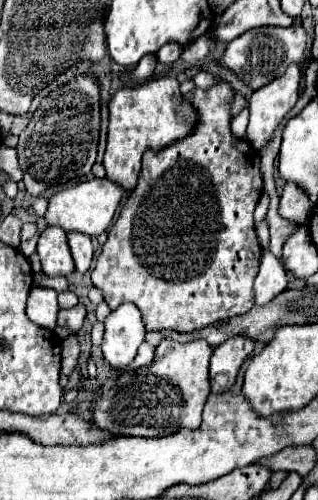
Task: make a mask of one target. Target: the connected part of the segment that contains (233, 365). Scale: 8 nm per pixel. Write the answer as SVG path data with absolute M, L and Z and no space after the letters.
M233 336L213 350L209 366L209 382L213 392L227 392L235 384L239 368L245 358L253 352L253 348L253 340L245 336Z

